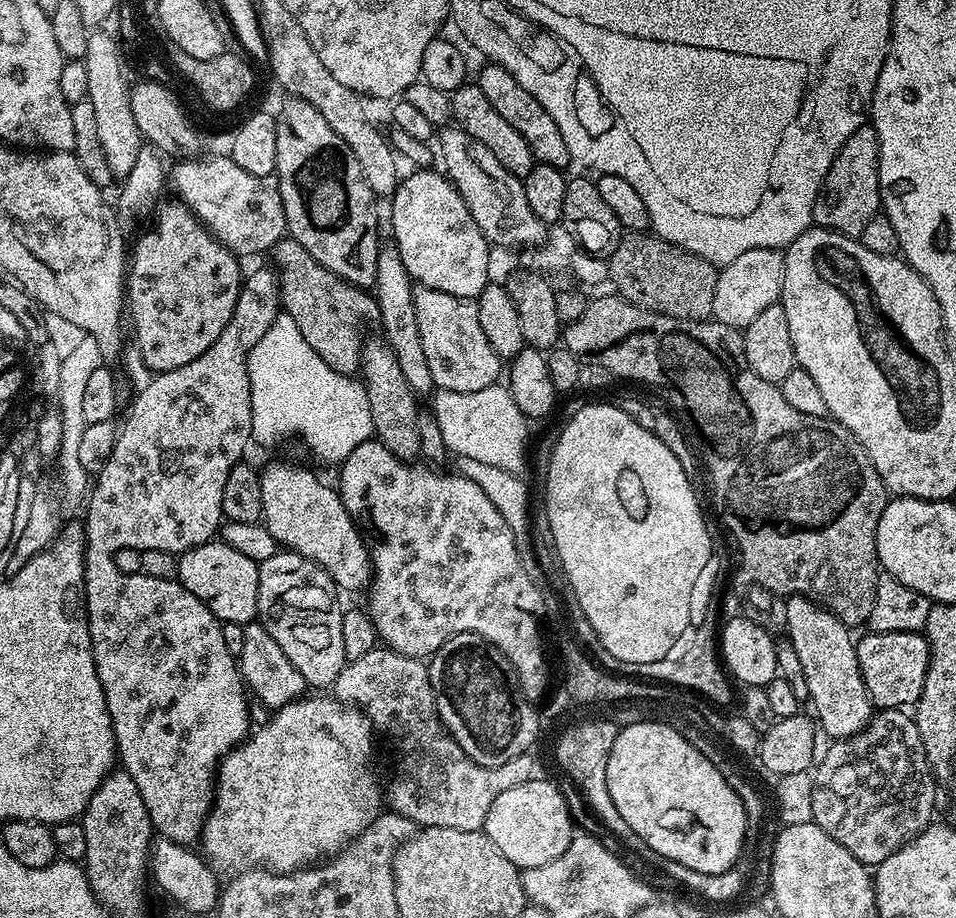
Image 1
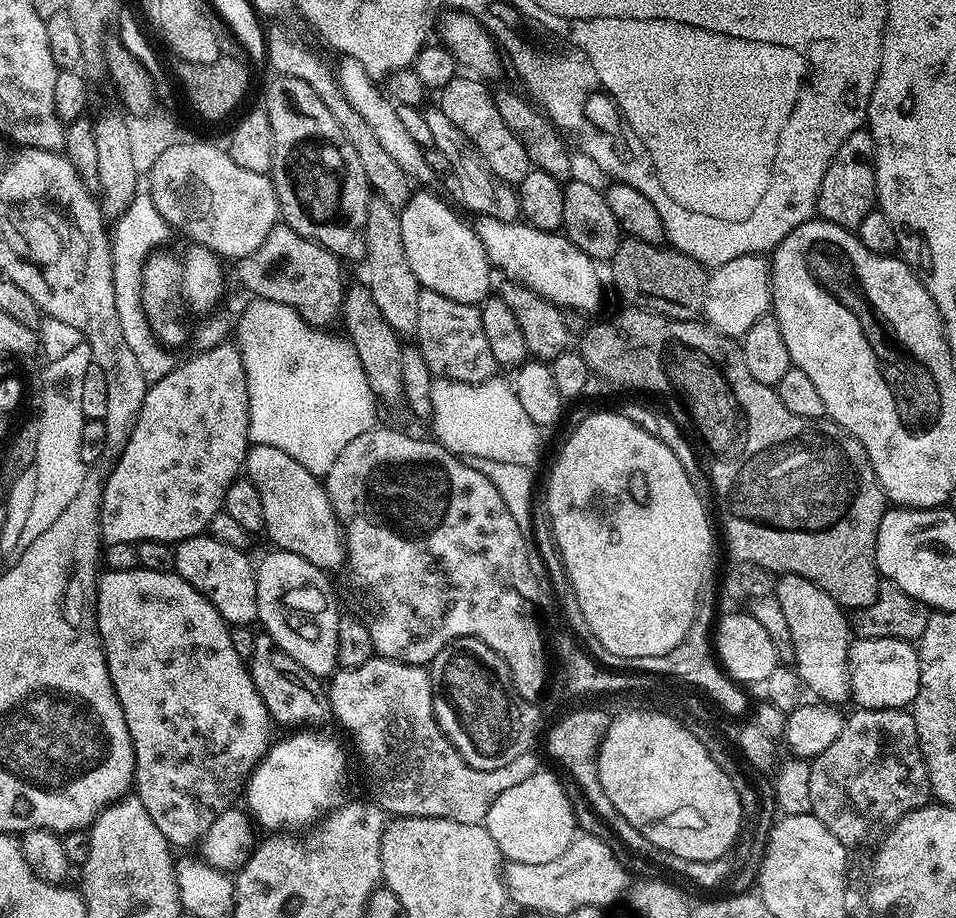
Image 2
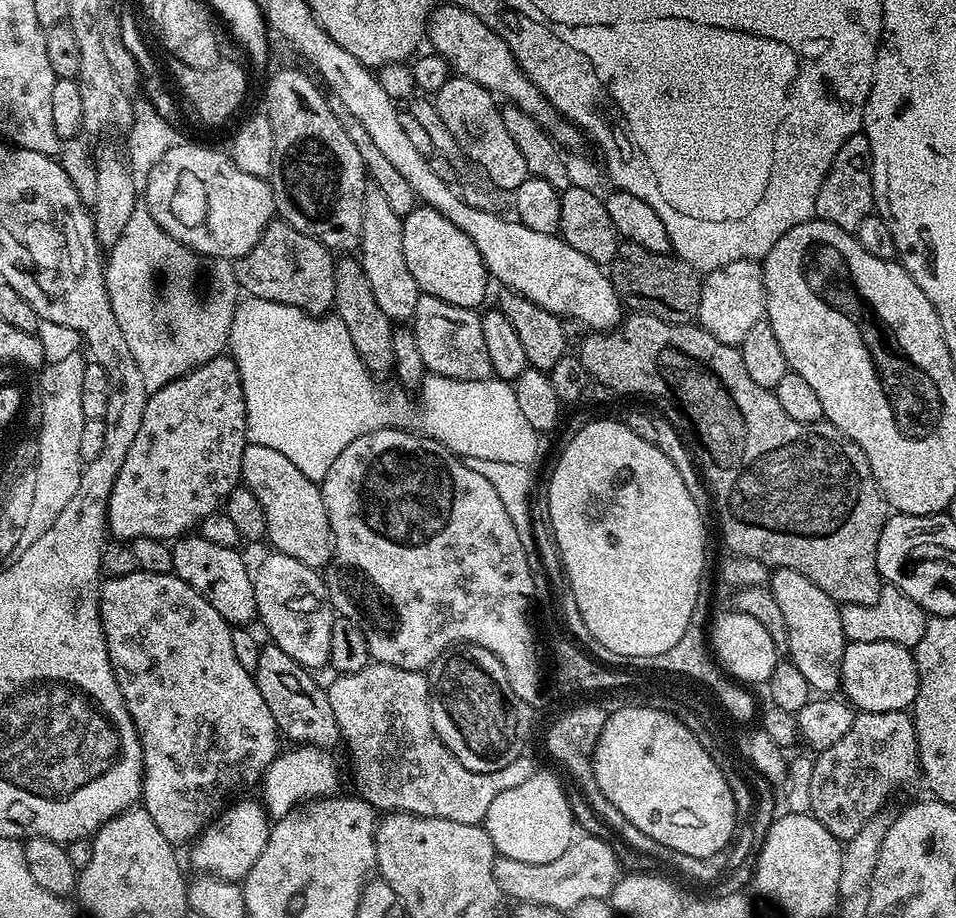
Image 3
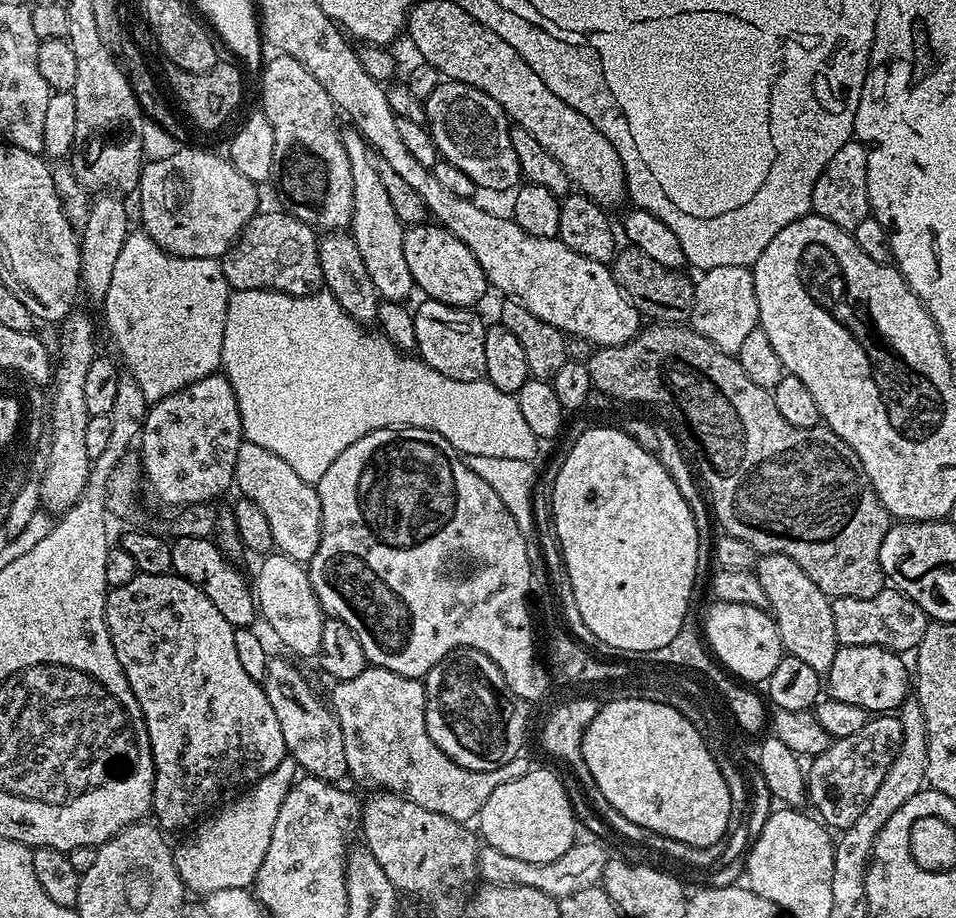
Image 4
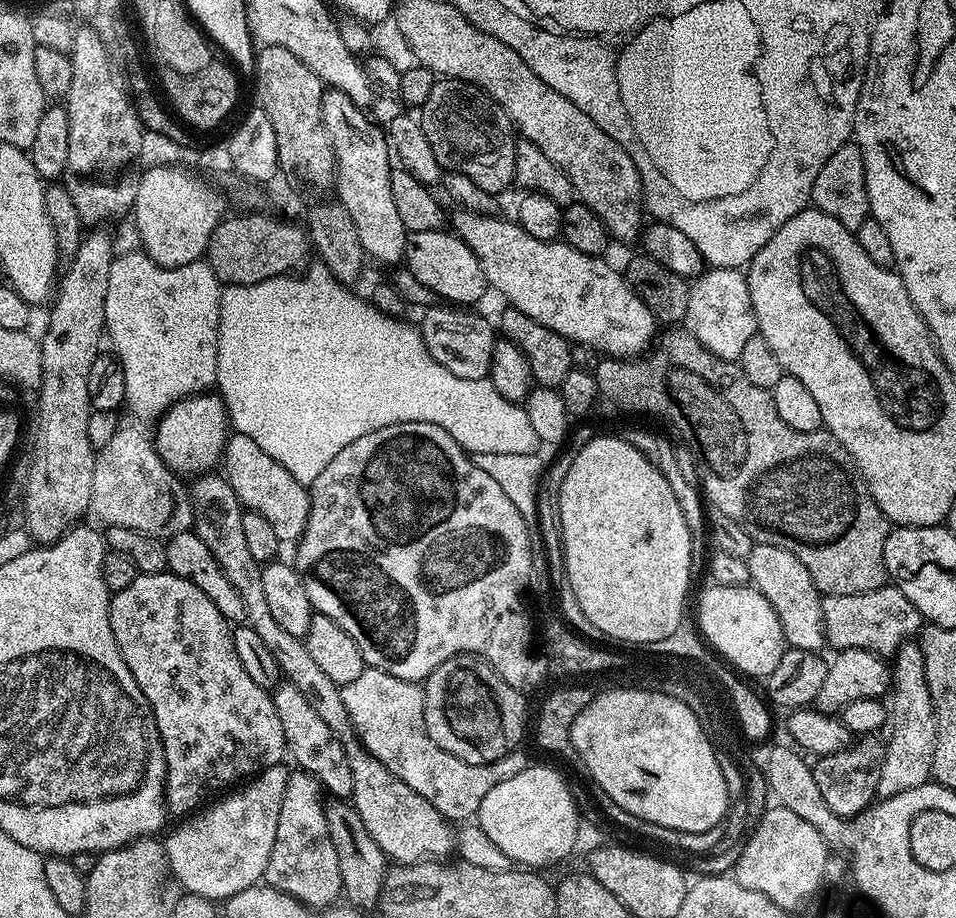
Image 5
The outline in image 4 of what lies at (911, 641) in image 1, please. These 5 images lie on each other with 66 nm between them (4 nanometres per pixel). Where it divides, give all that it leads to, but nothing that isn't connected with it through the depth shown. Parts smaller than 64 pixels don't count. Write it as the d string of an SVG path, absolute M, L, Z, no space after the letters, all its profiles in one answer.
M840 646L834 654L834 662L830 662L830 670L826 674L826 692L831 699L851 704L865 704L872 714L892 714L910 696L910 668L904 665L905 657L899 652L891 652L882 646Z

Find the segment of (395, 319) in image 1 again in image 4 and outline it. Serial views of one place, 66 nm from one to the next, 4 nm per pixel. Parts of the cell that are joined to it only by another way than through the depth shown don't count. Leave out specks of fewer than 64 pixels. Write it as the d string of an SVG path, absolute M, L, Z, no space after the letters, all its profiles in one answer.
M348 130L343 133L346 146L346 158L350 158L350 178L354 178L354 210L350 231L358 250L362 253L362 262L366 262L366 271L370 274L370 282L374 282L376 292L381 300L407 301L407 296L414 292L410 266L406 266L406 250L404 249L404 233L406 225L394 214L394 206L386 195L386 186L382 186L382 178L378 178L378 170L374 163L370 145L359 132Z

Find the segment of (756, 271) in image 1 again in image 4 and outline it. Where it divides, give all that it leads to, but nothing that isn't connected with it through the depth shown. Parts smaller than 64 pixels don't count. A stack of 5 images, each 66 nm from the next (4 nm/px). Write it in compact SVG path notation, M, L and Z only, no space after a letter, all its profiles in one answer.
M718 266L707 269L701 280L695 281L694 306L690 317L690 327L702 338L714 342L718 350L735 354L743 340L760 323L758 298L754 294L754 278L751 267Z

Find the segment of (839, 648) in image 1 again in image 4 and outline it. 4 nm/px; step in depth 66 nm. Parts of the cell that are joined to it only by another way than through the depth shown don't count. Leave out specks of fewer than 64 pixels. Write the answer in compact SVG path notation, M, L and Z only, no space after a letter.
M763 553L754 567L754 573L766 592L770 615L776 622L776 629L780 631L785 653L802 658L802 662L806 662L816 672L827 674L838 647L834 634L832 600L822 590L818 590L806 570L802 570L794 558L786 558L786 554Z

